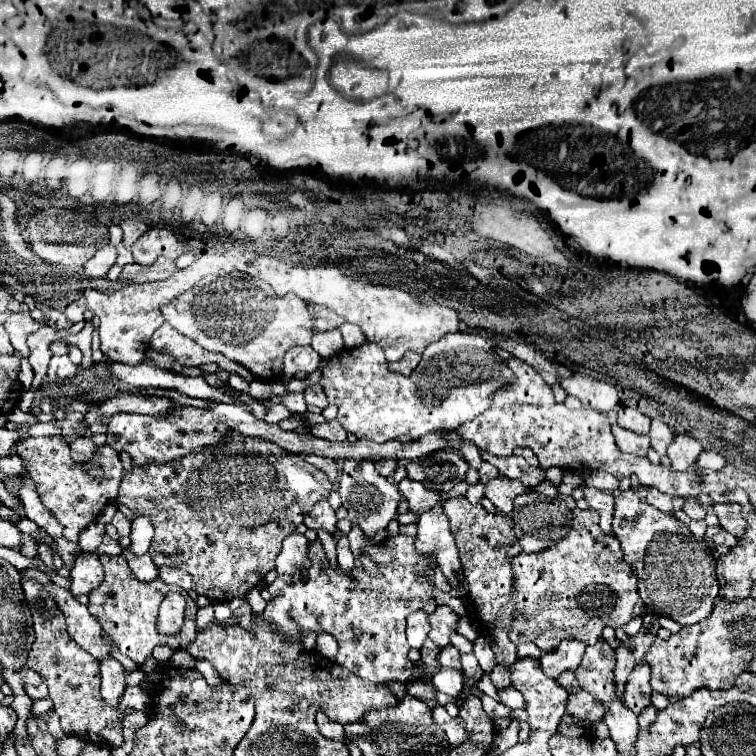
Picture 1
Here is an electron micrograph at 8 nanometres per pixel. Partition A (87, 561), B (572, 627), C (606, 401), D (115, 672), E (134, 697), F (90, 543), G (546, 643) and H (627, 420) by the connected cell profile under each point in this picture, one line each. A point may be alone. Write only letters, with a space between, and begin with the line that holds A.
A
B G
C
D
E
F
H

